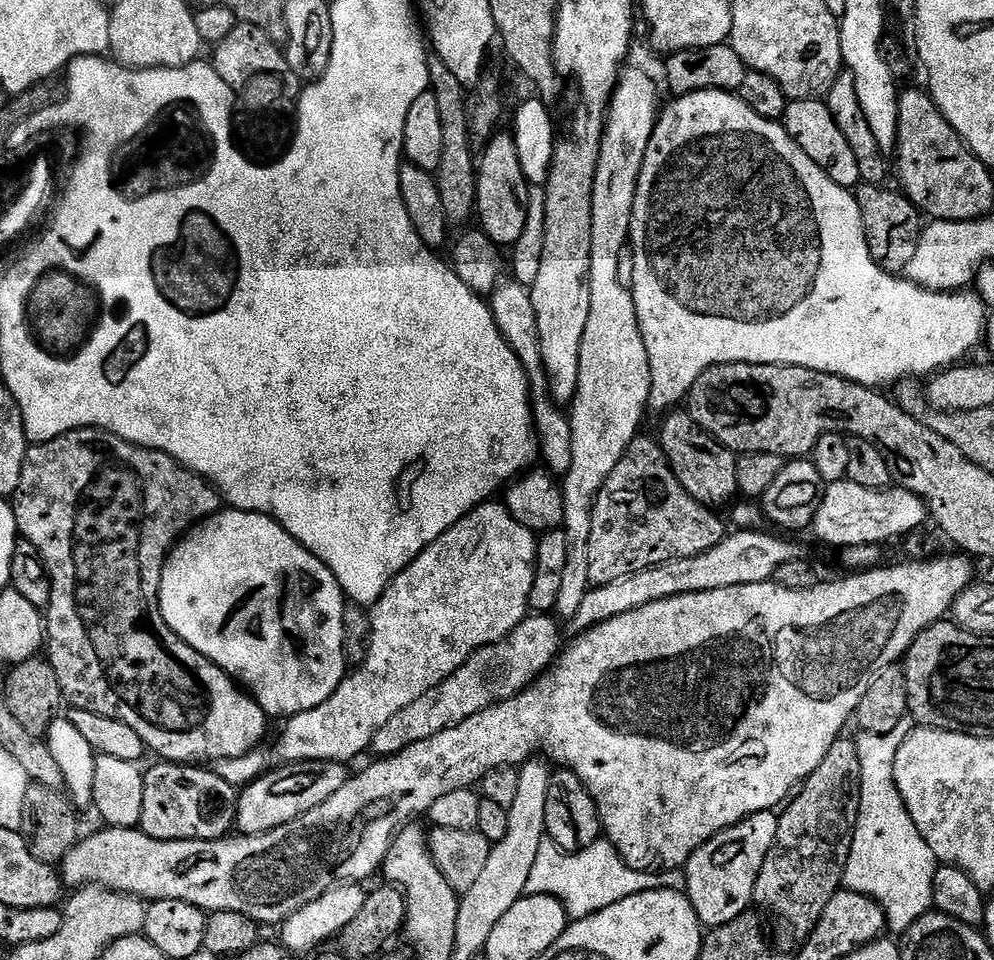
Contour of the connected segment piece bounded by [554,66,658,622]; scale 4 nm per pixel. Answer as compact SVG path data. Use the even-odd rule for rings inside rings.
M625 67L616 81L612 100L608 104L608 118L600 139L600 157L594 174L592 191L592 213L590 214L590 318L586 318L586 330L582 334L582 354L578 362L578 390L570 405L574 459L570 470L562 478L564 489L564 522L562 531L566 534L566 571L558 590L558 602L554 609L561 621L571 622L582 606L590 587L590 522L592 508L598 494L614 472L614 466L624 457L624 451L641 435L640 423L644 412L649 411L650 362L646 354L646 342L642 342L642 330L638 326L638 314L634 306L632 289L620 279L620 259L630 244L634 198L638 190L638 178L650 146L650 138L656 129L658 107L656 108L656 84L640 68Z

